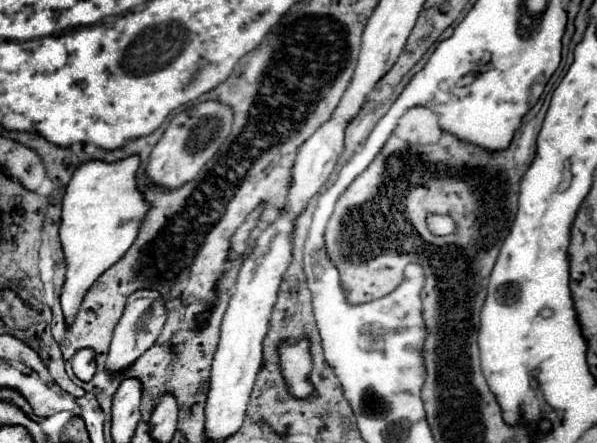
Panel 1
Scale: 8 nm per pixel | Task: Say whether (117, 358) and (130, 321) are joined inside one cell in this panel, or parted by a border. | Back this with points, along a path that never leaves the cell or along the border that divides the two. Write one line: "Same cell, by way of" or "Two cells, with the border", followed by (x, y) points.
Same cell, by way of (122, 340)

